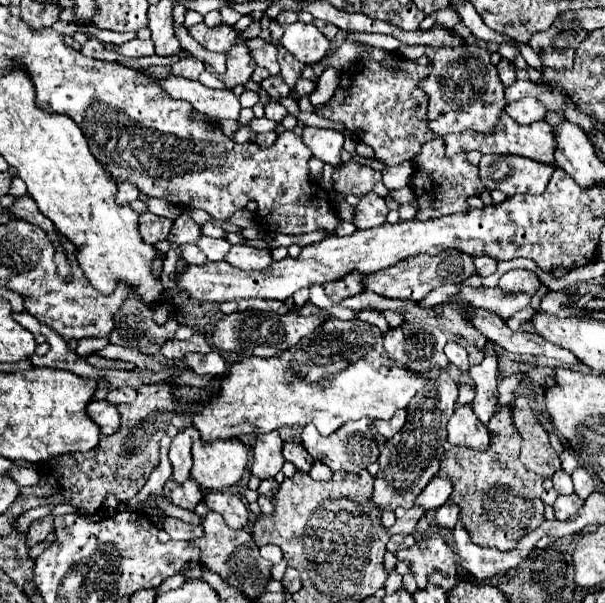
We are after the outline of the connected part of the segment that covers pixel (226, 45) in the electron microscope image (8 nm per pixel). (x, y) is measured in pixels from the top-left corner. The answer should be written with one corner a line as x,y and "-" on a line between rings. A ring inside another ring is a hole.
203,22
189,28
189,34
207,50
223,52
227,56
227,76
225,86
233,88
237,84
245,84
255,70
255,60
251,58
251,50
247,40
229,24
219,24
215,28
205,26

